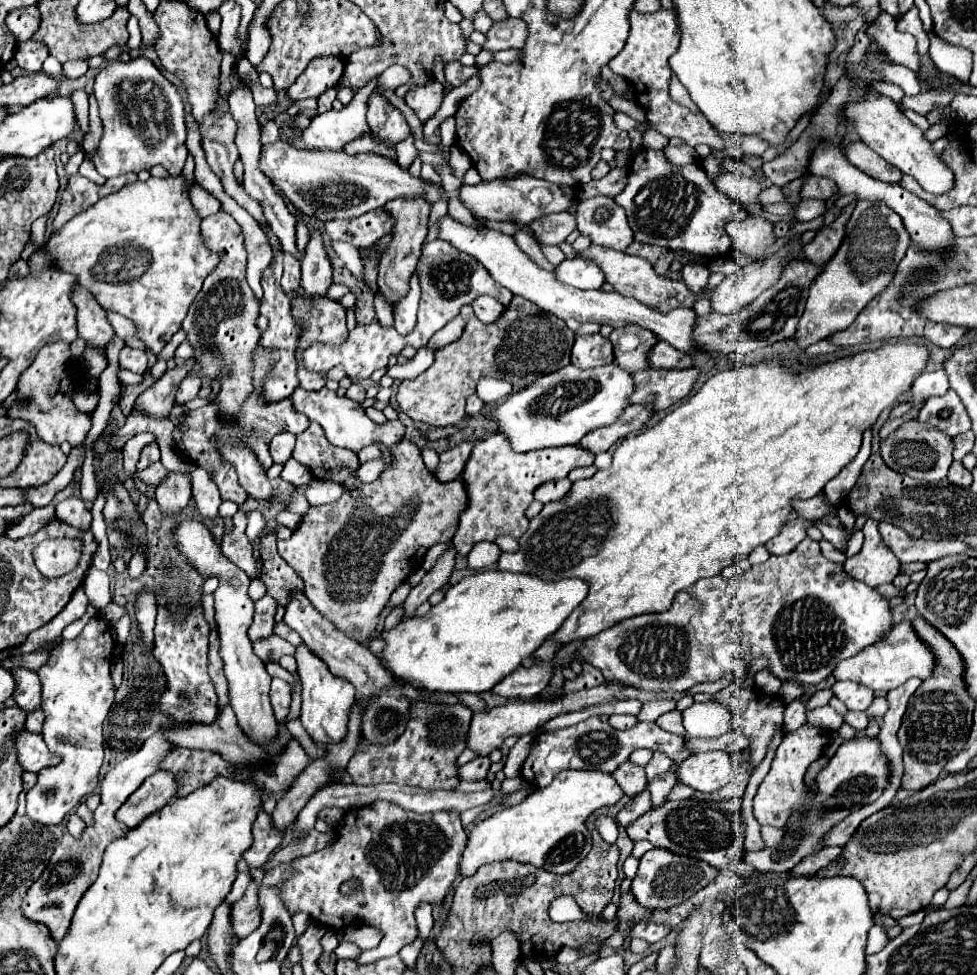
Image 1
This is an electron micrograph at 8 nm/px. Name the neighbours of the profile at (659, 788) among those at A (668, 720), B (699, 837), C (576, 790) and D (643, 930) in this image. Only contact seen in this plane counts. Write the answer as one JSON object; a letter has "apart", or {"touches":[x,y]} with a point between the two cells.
{"A":"apart","B":{"touches":[660,805]},"C":"apart","D":"apart"}

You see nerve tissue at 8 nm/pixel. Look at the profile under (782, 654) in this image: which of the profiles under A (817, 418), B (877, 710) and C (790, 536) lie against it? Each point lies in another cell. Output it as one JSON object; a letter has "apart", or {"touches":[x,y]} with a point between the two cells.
{"A":{"touches":[703,578]},"B":"apart","C":{"touches":[791,550]}}

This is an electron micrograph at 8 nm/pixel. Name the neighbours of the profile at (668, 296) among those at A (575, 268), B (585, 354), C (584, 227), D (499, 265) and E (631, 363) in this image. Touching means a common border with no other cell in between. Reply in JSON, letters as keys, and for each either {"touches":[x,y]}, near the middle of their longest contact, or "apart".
{"A":{"touches":[595,262]},"B":"apart","C":{"touches":[607,248]},"D":{"touches":[650,305]},"E":"apart"}

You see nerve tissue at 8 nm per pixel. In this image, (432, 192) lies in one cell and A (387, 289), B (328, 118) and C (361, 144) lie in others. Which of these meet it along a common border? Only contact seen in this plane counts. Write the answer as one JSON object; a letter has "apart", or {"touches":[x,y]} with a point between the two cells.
{"A":{"touches":[409,197]},"B":{"touches":[325,149]},"C":{"touches":[369,153]}}

